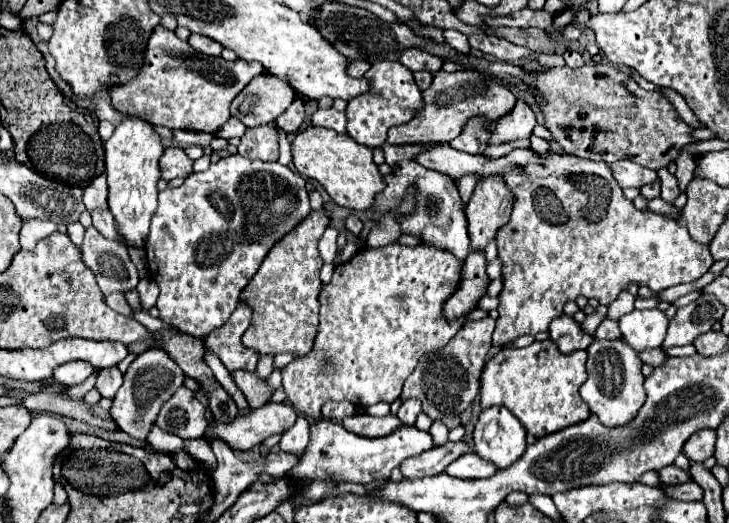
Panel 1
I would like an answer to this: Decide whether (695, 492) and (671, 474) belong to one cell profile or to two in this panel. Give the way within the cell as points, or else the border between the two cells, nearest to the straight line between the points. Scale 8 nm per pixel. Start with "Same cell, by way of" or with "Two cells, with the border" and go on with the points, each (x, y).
Two cells, with the border (661, 484), (671, 486), (676, 484), (685, 484), (686, 482), (693, 481)

